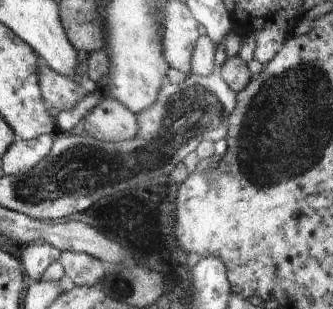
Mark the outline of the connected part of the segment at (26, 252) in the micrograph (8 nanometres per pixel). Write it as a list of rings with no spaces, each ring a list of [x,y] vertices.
[[[30,243],[23,248],[21,256],[22,264],[25,265],[26,276],[31,281],[39,281],[47,276],[47,271],[52,262],[58,261],[60,251],[50,246],[50,243]]]

